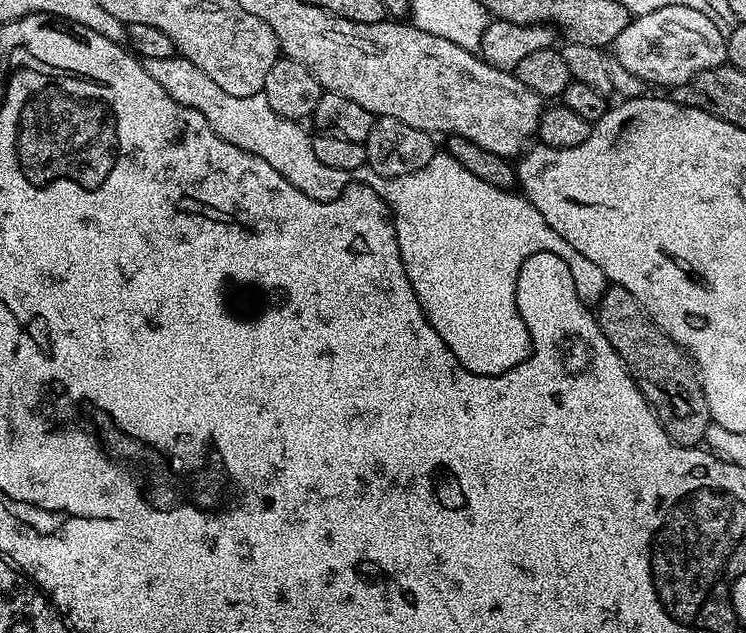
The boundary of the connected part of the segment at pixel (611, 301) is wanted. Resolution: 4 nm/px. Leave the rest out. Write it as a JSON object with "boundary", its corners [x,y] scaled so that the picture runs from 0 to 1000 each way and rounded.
{"boundary":[[[820,449],[810,457],[807,471],[798,482],[796,498],[807,528],[812,528],[812,540],[823,547],[828,566],[834,566],[842,580],[847,602],[863,626],[862,637],[871,640],[885,664],[885,678],[917,708],[934,706],[954,668],[954,656],[922,558],[871,504],[850,464],[834,452]]]}

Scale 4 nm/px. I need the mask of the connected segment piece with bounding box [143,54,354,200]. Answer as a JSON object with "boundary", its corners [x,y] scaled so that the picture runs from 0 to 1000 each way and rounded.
{"boundary":[[[240,85],[228,92],[201,92],[192,96],[192,103],[201,123],[206,123],[206,130],[212,130],[212,136],[217,136],[217,142],[233,155],[233,161],[255,174],[265,174],[265,180],[282,193],[292,218],[303,218],[308,231],[319,231],[326,240],[346,243],[346,250],[362,256],[362,262],[367,262],[367,269],[373,269],[383,288],[399,294],[405,306],[422,316],[452,316],[461,299],[473,289],[473,273],[432,262],[421,243],[418,215],[408,204],[409,197],[367,180],[354,150],[319,155],[314,148],[303,148],[303,142],[298,142],[287,123],[271,117],[260,98]]]}

